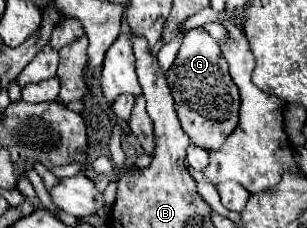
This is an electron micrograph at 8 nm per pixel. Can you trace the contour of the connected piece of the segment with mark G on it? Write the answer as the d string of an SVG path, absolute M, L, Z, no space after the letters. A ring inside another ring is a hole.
M194 27L184 33L182 47L176 55L174 65L166 73L166 79L174 97L174 109L178 113L180 125L190 135L192 143L206 151L222 147L226 137L230 137L238 125L242 99L238 87L230 77L220 45L206 33L206 29Z

